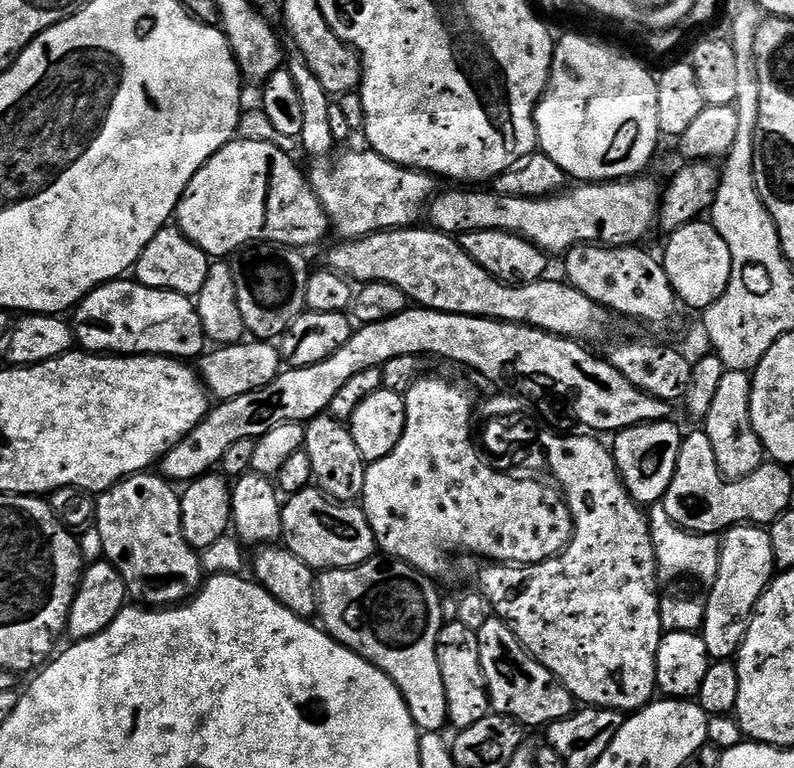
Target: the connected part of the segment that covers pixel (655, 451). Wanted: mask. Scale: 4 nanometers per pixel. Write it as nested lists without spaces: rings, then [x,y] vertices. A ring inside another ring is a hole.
[[[667,419],[655,420],[653,424],[635,424],[633,428],[615,433],[613,440],[616,441],[611,441],[612,457],[616,460],[622,482],[632,499],[641,506],[661,503],[674,478],[682,432],[672,423],[671,419]]]

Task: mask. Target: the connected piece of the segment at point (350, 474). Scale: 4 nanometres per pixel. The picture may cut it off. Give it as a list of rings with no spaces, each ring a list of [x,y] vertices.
[[[321,414],[307,421],[302,449],[310,458],[312,484],[339,504],[355,504],[363,497],[366,486],[366,462],[354,443],[352,429],[343,420]]]

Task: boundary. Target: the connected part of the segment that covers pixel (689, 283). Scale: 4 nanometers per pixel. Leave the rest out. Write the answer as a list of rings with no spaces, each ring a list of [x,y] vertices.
[[[697,222],[682,226],[667,239],[662,263],[670,278],[670,286],[676,291],[677,301],[697,310],[709,308],[711,304],[718,302],[718,298],[726,294],[726,286],[730,286],[732,273],[730,246],[726,246],[722,234],[718,234],[711,223]]]

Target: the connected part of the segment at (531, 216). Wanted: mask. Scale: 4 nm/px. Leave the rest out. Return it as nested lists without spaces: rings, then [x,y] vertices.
[[[629,178],[613,180],[611,182],[584,182],[579,186],[569,187],[555,195],[546,196],[542,200],[530,198],[514,198],[506,194],[498,194],[495,190],[456,190],[454,192],[441,191],[432,197],[426,208],[426,220],[438,232],[445,232],[447,236],[459,238],[474,230],[502,230],[513,232],[515,236],[526,238],[534,242],[543,252],[549,254],[563,254],[575,244],[603,244],[605,246],[636,246],[640,239],[651,230],[652,224],[657,223],[661,185],[645,178]]]

